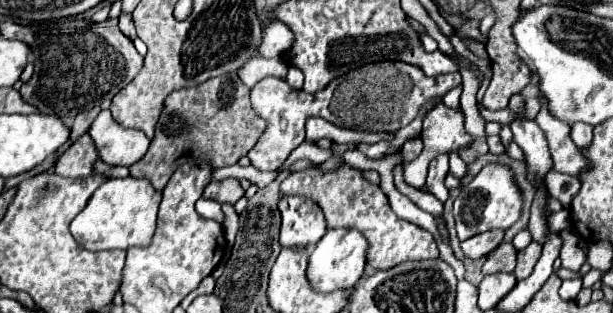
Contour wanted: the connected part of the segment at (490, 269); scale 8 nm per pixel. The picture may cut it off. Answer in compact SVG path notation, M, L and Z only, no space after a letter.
M502 243L500 247L496 247L488 255L488 259L486 259L484 267L482 267L482 273L498 273L498 271L510 273L510 271L514 271L514 267L516 267L516 253L518 251L516 251L516 247L512 243Z

